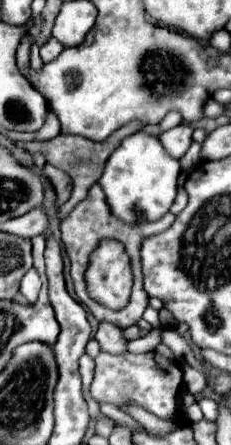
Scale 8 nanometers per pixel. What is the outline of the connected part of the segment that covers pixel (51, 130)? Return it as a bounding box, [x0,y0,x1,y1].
[17,105,61,141]

